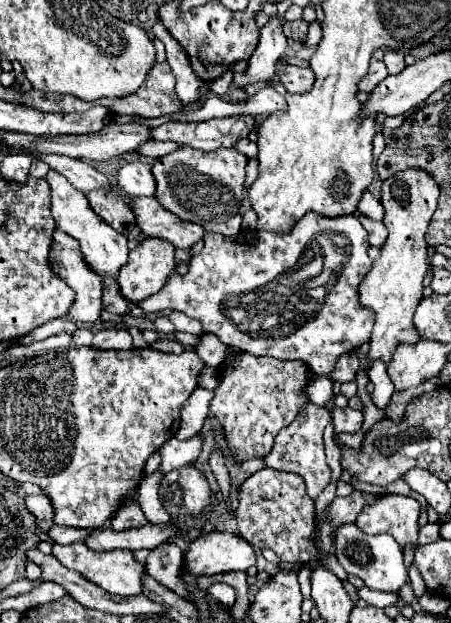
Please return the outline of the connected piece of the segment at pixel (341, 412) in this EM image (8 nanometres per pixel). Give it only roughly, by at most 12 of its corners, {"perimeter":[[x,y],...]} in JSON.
{"perimeter":[[346,408],[332,410],[334,432],[358,432],[362,412]]}

